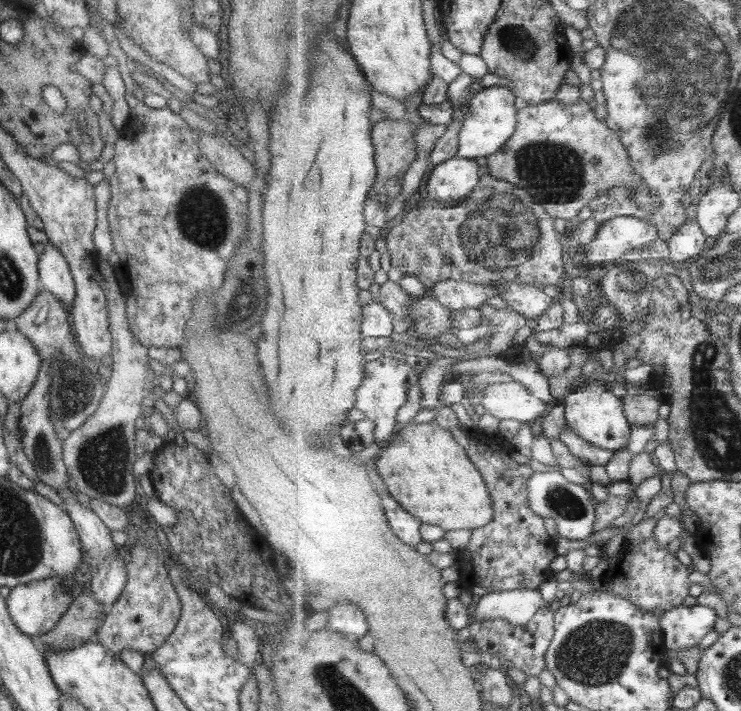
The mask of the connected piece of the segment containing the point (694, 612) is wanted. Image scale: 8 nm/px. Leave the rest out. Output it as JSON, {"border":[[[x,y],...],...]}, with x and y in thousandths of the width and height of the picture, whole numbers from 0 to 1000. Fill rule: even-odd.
{"border":[[[937,850],[927,854],[919,851],[914,855],[896,859],[891,875],[896,886],[901,917],[922,917],[922,914],[930,914],[930,911],[941,909],[951,897],[953,892],[962,887],[965,872],[968,872],[968,861],[954,852]]]}

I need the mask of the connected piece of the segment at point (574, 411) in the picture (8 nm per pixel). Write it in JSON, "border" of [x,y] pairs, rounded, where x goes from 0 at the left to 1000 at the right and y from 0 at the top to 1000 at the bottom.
{"border":[[[819,537],[789,539],[762,557],[758,568],[764,574],[768,601],[776,605],[783,616],[826,634],[842,632],[850,623],[854,596],[848,592],[848,584],[843,582],[842,561],[826,554],[821,547]]]}

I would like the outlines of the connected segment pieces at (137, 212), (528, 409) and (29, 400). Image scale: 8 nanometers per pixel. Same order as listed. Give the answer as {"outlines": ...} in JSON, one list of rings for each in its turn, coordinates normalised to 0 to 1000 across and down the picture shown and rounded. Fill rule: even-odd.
{"outlines":[[[[169,127],[169,141],[174,143],[173,167],[161,183],[159,194],[152,205],[152,231],[155,243],[147,250],[146,263],[148,281],[144,287],[143,305],[146,309],[147,329],[151,338],[151,352],[161,363],[161,374],[155,377],[155,390],[167,419],[170,421],[169,439],[174,464],[190,482],[190,487],[209,489],[242,488],[248,478],[248,461],[252,449],[258,444],[259,425],[271,415],[287,416],[291,405],[301,397],[301,385],[306,383],[306,367],[316,359],[318,343],[329,336],[329,323],[333,321],[333,269],[327,262],[308,253],[304,248],[290,241],[269,212],[266,195],[260,193],[259,181],[242,165],[239,156],[231,156],[227,149],[219,152],[201,152],[189,136],[181,134],[174,138]]],[[[675,537],[657,541],[648,558],[648,568],[655,579],[673,592],[702,591],[717,594],[725,585],[734,585],[744,570],[719,557],[714,547],[702,537]]],[[[58,508],[51,518],[47,534],[39,546],[38,553],[27,563],[27,588],[24,599],[28,605],[26,620],[30,634],[42,650],[50,672],[63,684],[77,689],[90,685],[93,669],[89,655],[84,648],[84,620],[76,615],[72,598],[66,592],[66,547],[67,518],[66,511]]]]}

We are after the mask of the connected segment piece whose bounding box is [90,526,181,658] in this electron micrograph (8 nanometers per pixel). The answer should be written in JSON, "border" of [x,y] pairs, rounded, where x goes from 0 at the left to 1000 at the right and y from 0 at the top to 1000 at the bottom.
{"border":[[[188,741],[188,752],[177,769],[177,788],[169,795],[170,820],[148,852],[147,862],[140,868],[131,890],[121,903],[134,903],[152,925],[161,925],[163,914],[185,914],[185,917],[206,918],[235,886],[243,866],[243,844],[236,826],[227,809],[227,779],[209,781],[209,771],[194,772],[192,767],[192,741]]]}

